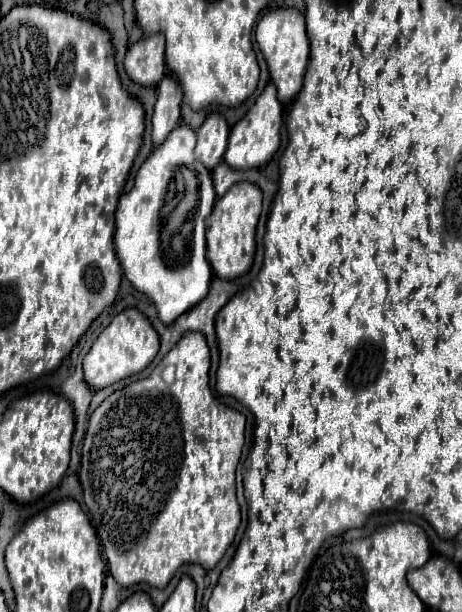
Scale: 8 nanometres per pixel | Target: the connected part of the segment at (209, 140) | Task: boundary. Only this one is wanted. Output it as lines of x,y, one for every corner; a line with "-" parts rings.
209,114
201,128
197,130
197,146
195,146
195,158
209,170
213,170
227,148
227,136
229,136
229,124
221,114

